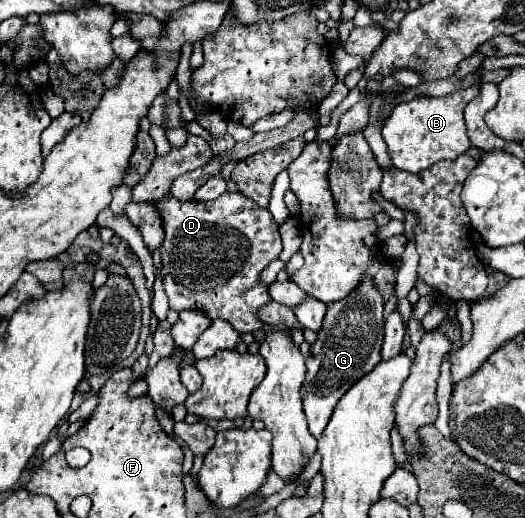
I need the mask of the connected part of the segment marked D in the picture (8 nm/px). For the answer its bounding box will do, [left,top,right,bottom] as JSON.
[134,136,282,332]

